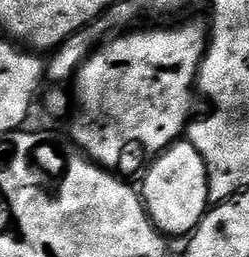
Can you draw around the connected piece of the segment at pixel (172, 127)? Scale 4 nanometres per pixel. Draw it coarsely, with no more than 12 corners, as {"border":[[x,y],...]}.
{"border":[[207,27],[102,42],[72,78],[70,141],[141,175],[183,137]]}

